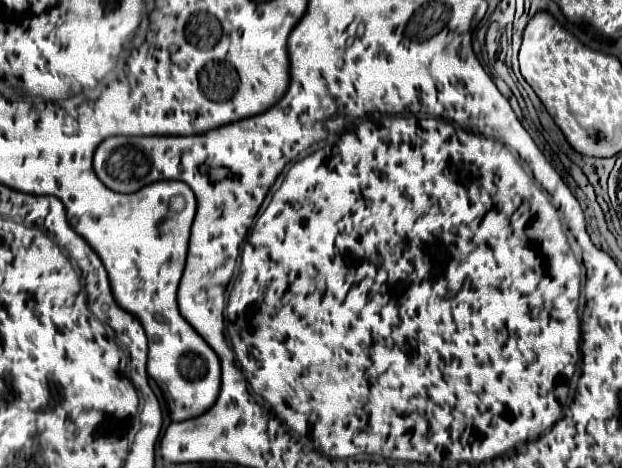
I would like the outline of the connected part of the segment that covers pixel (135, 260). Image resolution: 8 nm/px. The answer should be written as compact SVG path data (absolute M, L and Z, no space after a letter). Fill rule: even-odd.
M97 177L93 179L93 187L91 187L93 191L91 193L95 193L95 197L101 193L101 197L113 197L113 201L93 201L91 199L91 203L95 203L95 207L93 209L87 209L87 213L85 213L85 209L83 211L75 211L75 213L71 213L69 211L69 215L67 215L67 221L71 223L71 227L79 233L79 235L83 235L85 239L87 239L87 243L99 253L99 257L101 257L101 261L105 263L105 269L107 269L107 273L109 273L109 281L111 281L111 289L113 289L113 297L115 297L115 301L125 309L125 311L129 311L131 315L135 315L141 323L143 323L143 327L145 327L145 333L147 333L147 339L149 339L149 359L147 359L147 373L157 381L157 385L161 387L161 389L165 389L171 397L173 397L173 403L175 403L175 407L173 407L173 411L171 411L171 419L173 421L185 421L185 419L191 419L191 417L197 417L197 415L201 415L201 413L205 413L213 403L215 403L215 399L217 399L217 395L219 395L219 385L221 385L221 367L219 367L219 357L217 357L217 353L205 343L205 339L181 317L181 313L179 313L179 309L177 309L177 301L175 301L175 295L177 295L177 285L179 285L179 279L181 279L181 275L183 275L183 269L185 269L185 263L187 258L187 243L189 243L190 231L191 231L191 223L193 223L197 202L195 195L190 187L187 187L185 183L181 183L181 181L159 181L159 183L155 183L155 185L145 185L145 187L141 187L139 191L135 191L135 193L117 193L117 191L111 191L111 189L107 189ZM177 195L181 195L181 197L186 198L186 205L183 207L183 211L179 211L179 213L175 213L175 211L171 211L169 209L169 201L172 197L177 197Z

